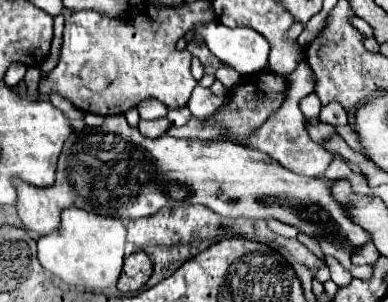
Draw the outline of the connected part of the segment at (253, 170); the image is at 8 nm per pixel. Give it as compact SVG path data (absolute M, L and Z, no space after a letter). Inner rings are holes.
M112 115L106 117L102 127L86 127L66 139L52 187L36 189L16 181L16 207L26 229L46 235L60 227L64 207L136 221L152 217L160 209L204 205L222 217L278 219L292 225L300 233L312 235L326 257L334 257L342 267L350 269L350 257L372 235L352 221L350 205L336 201L332 185L326 177L292 173L270 155L232 141L174 139L168 135L148 139L130 127L124 115Z

